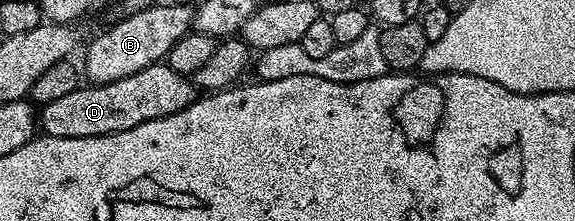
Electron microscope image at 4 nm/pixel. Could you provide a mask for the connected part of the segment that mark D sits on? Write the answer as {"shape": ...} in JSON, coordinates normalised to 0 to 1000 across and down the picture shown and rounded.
{"shape":[[[273,285],[198,376],[141,380],[137,403],[122,412],[122,430],[110,448],[75,475],[66,511],[66,566],[80,620],[150,629],[191,611],[205,593],[226,593],[226,575],[240,575],[240,557],[261,557],[289,520],[303,520],[334,471],[343,434],[344,407],[329,353],[310,339],[310,321],[303,321],[290,285]]]}

